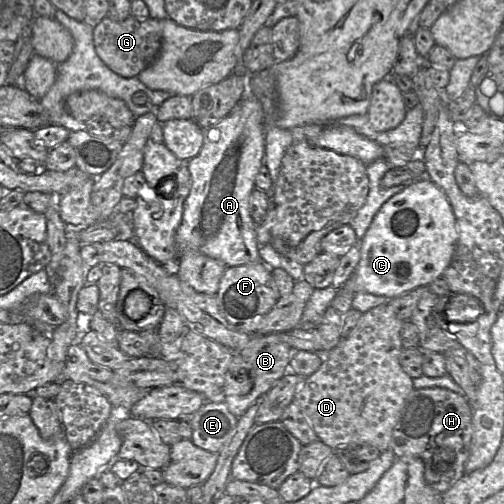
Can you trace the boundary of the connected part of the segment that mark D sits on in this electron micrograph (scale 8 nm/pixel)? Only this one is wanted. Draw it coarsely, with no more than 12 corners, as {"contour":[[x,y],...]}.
{"contour":[[363,313],[293,401],[334,450],[389,449],[404,322]]}

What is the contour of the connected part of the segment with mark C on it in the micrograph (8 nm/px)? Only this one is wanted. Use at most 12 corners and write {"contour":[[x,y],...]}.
{"contour":[[423,177],[359,242],[347,290],[393,299],[442,277],[458,230]]}

